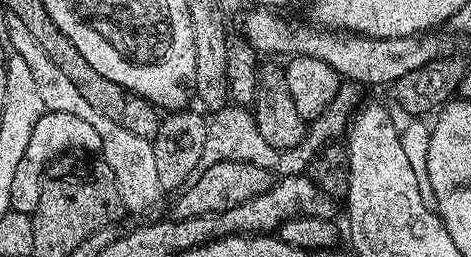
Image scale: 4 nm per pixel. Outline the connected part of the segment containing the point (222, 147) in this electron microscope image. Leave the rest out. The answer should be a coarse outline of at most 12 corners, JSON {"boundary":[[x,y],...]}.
{"boundary":[[225,105],[211,115],[212,162],[253,162],[280,178],[312,164],[308,146],[266,144],[253,111]]}

